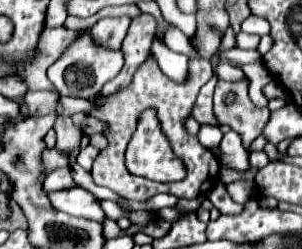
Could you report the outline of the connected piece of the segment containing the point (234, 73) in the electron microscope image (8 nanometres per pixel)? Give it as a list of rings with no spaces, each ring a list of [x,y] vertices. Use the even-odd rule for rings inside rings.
[[[219,62],[217,68],[215,68],[215,74],[217,74],[219,80],[243,80],[245,78],[245,74],[243,74],[241,68],[231,66],[227,62]]]

